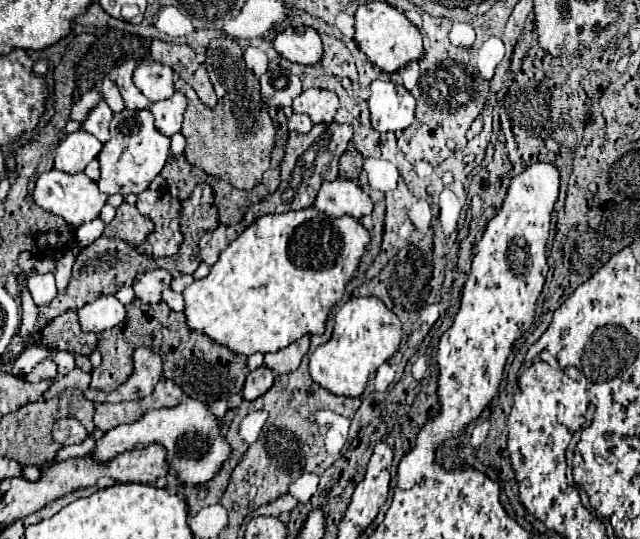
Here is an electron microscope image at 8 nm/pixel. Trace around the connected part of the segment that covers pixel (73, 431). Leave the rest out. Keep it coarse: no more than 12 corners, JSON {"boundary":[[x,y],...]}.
{"boundary":[[76,419],[54,423],[52,437],[62,445],[82,443],[90,433]]}

